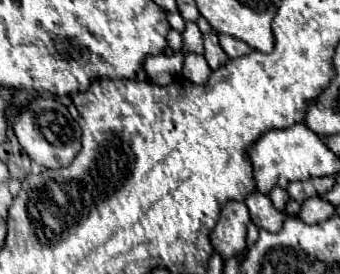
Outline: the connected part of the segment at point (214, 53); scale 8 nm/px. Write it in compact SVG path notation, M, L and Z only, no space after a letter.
M205 33L203 43L205 43L205 59L207 59L207 65L211 67L211 71L215 71L215 69L219 69L219 67L229 63L227 53L219 45L217 33Z

